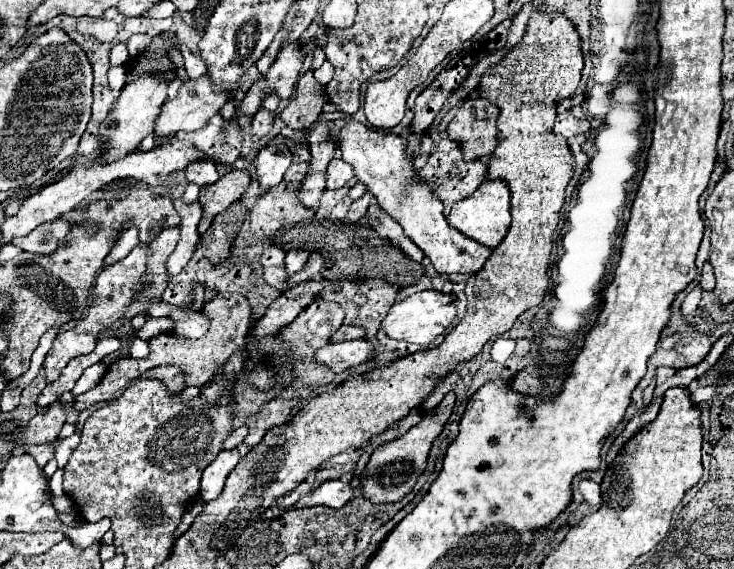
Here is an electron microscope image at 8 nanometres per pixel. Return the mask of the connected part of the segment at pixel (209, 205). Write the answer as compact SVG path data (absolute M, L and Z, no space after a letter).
M231 170L225 176L221 176L215 184L203 186L199 192L199 202L203 206L203 218L199 222L199 234L205 234L205 230L211 226L211 220L223 212L229 204L239 200L249 184L249 174L243 170Z

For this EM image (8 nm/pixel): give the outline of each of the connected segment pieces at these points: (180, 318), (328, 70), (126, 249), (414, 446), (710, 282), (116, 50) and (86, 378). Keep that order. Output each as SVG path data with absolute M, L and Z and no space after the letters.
M175 310L171 314L171 318L177 320L175 332L181 334L181 336L187 336L187 338L199 338L199 336L203 336L205 330L207 330L207 324L209 324L209 320L201 312L183 314L181 310Z
M325 60L325 62L323 62L323 66L315 70L315 80L317 80L319 84L323 84L323 86L325 86L325 84L333 78L333 72L335 72L333 64L331 64L329 60Z
M129 228L127 232L123 232L123 236L119 236L119 240L115 242L115 246L111 248L111 254L105 258L105 266L111 266L111 264L123 260L137 244L139 244L137 232L133 228Z
M449 392L435 410L431 410L423 416L423 420L417 426L407 430L401 438L395 438L391 442L381 444L379 448L375 448L375 452L371 454L367 466L361 474L361 486L359 486L361 494L371 504L393 504L393 502L399 502L405 494L409 494L413 490L419 474L425 470L427 454L429 454L433 440L441 434L445 422L449 420L449 416L453 412L453 404L455 404L455 394Z
M705 262L705 264L703 264L699 286L701 286L703 290L713 290L713 288L715 288L715 276L713 276L713 268L711 268L711 264L709 264L709 262Z
M121 42L121 44L117 44L117 46L113 46L113 50L111 50L111 66L121 66L121 64L125 64L127 60L129 60L129 52L127 52L127 44L125 42Z
M97 362L97 364L93 364L93 366L89 366L85 372L83 372L83 376L77 380L77 384L75 384L75 388L73 388L73 394L77 396L77 394L85 394L85 392L89 392L91 388L95 388L97 384L99 384L99 380L101 380L101 376L105 374L105 364L103 362Z

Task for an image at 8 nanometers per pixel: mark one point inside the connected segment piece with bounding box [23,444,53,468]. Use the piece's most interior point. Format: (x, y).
(44, 453)

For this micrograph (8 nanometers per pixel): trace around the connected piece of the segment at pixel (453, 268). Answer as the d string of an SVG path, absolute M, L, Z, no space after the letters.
M347 122L339 136L339 148L343 152L343 160L353 166L359 182L367 186L367 190L377 198L377 204L405 230L405 236L411 238L431 260L433 268L439 274L475 274L483 268L491 250L481 246L479 242L463 236L459 230L449 226L443 216L443 204L433 194L429 184L417 178L417 170L413 168L413 160L407 154L407 140L389 130L373 130L361 122Z

